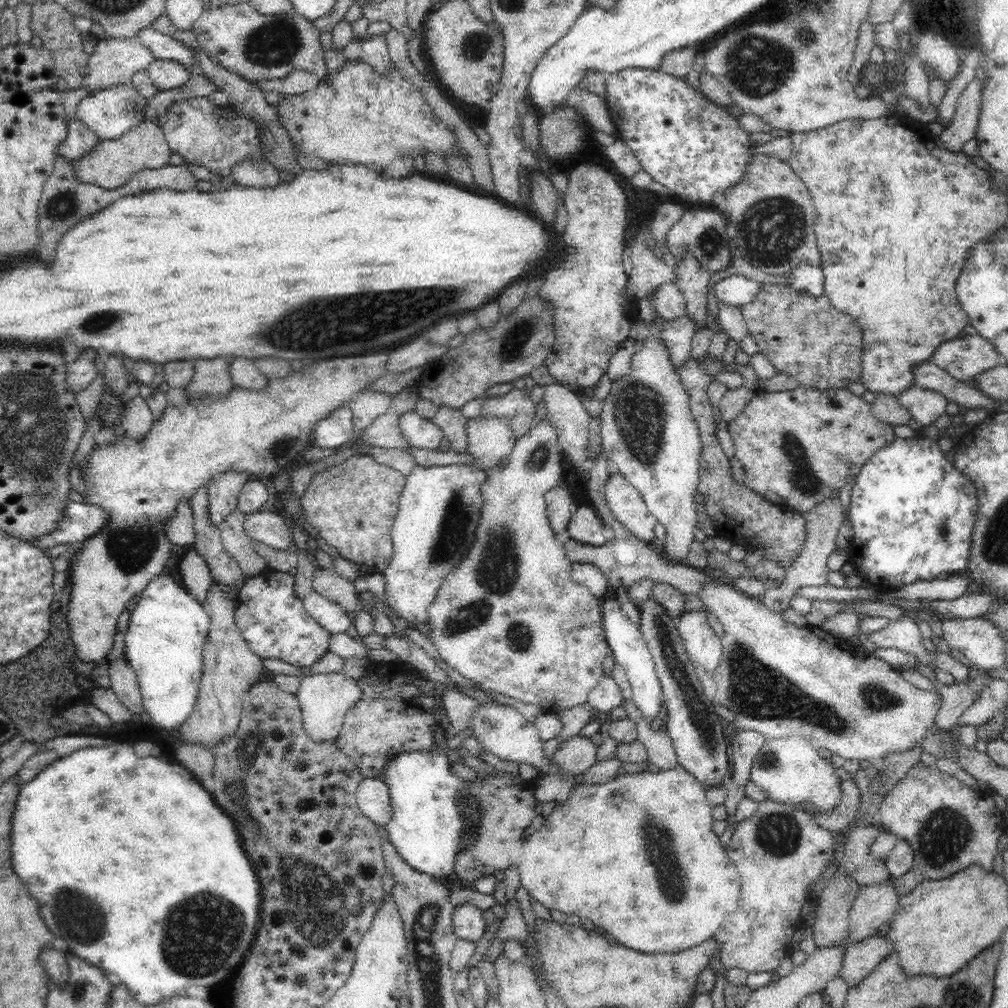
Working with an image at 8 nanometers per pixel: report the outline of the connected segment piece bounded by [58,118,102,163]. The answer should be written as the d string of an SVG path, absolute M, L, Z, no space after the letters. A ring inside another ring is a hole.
M68 118L67 135L58 150L58 156L73 163L83 159L101 142L101 138L96 136L96 133L90 130L80 119Z

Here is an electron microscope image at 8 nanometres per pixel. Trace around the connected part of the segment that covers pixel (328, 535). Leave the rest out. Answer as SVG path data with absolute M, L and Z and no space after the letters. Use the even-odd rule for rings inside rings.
M354 456L324 472L316 472L301 497L301 505L307 522L344 559L364 565L367 575L383 573L394 556L392 525L405 486L400 472L374 462L370 456Z

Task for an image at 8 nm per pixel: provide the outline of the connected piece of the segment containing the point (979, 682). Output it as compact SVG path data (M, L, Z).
M966 666L968 669L968 680L956 682L953 685L944 686L943 683L934 680L932 684L936 686L941 695L941 710L935 723L938 728L950 731L954 728L958 719L972 704L974 704L984 694L985 686L994 678L988 675L983 669L976 669Z

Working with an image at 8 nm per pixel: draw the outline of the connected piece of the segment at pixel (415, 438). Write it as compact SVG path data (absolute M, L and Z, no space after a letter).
M410 410L398 418L399 428L408 445L437 450L444 441L442 430L430 419Z

